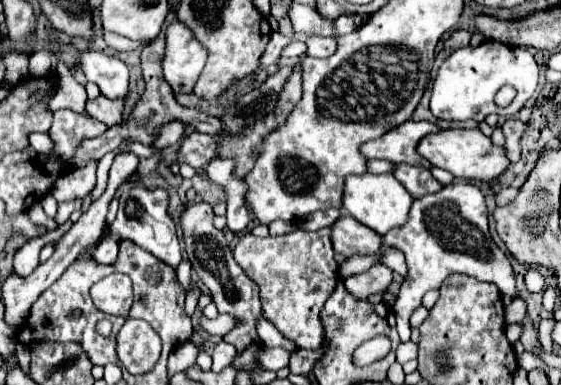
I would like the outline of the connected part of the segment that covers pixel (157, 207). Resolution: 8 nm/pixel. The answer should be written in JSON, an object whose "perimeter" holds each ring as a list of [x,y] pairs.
{"perimeter":[[[138,186],[124,190],[124,194],[119,198],[116,220],[108,226],[106,236],[94,248],[92,260],[98,264],[114,264],[120,240],[132,240],[134,244],[142,246],[144,250],[156,254],[156,258],[160,258],[170,268],[178,270],[178,266],[182,262],[182,254],[180,254],[178,238],[176,238],[176,224],[168,216],[168,194],[166,194],[166,190],[148,190],[148,188],[138,188]]]}

